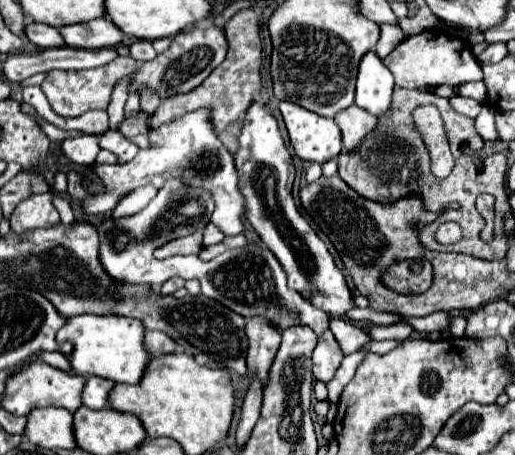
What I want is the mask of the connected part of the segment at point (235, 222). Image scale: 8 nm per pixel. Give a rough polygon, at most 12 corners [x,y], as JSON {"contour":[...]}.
{"contour":[[206,109],[158,131],[124,165],[94,163],[100,193],[68,173],[84,217],[166,177],[208,189],[212,223],[246,233],[234,157]]}

